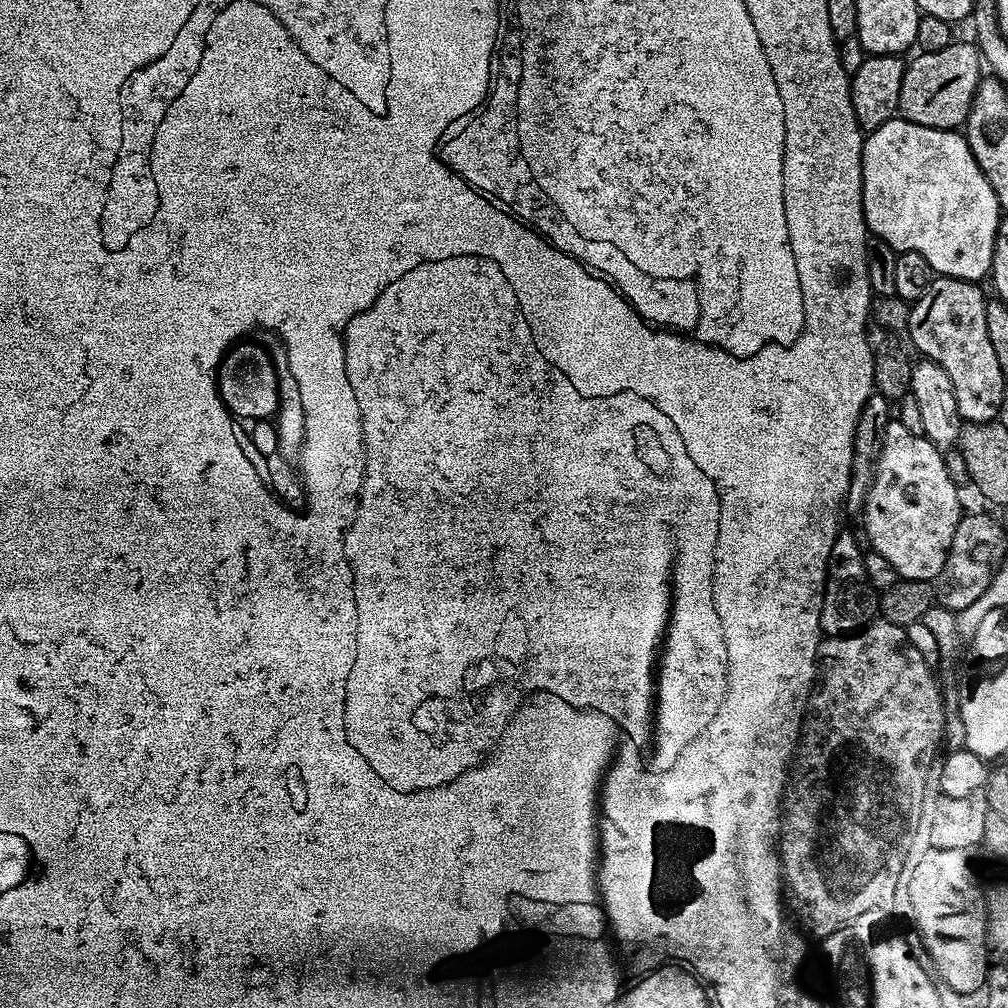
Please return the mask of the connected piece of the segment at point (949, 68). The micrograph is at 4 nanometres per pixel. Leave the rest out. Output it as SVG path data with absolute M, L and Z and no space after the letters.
M975 43L948 44L937 52L924 52L907 61L899 115L918 126L959 129L968 117L982 73L982 57Z

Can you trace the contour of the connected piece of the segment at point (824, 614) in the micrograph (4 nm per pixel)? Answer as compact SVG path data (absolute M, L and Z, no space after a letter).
M848 530L837 536L828 559L828 573L824 583L824 601L821 610L821 626L825 637L851 636L867 628L878 616L878 588L868 577L864 565L864 552L856 541L856 536Z

